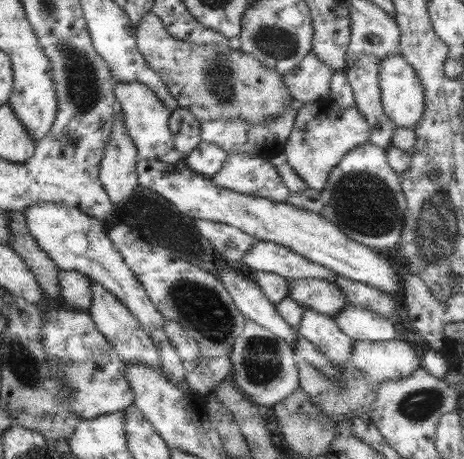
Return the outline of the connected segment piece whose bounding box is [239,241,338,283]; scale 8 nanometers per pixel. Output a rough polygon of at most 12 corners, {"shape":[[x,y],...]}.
{"shape":[[256,241],[240,260],[285,279],[335,282],[334,271],[270,241]]}

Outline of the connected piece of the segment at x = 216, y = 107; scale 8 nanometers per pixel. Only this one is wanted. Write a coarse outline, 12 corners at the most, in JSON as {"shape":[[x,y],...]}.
{"shape":[[168,34],[139,53],[177,108],[258,125],[289,106],[281,74],[240,50]]}

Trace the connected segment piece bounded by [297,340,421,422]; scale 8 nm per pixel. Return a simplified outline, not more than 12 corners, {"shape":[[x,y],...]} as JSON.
{"shape":[[402,340],[354,341],[338,377],[297,359],[299,388],[336,422],[369,419],[380,383],[421,369]]}

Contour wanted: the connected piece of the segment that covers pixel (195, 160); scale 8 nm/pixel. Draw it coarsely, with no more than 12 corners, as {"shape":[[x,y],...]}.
{"shape":[[202,141],[184,159],[194,172],[211,178],[229,154]]}

